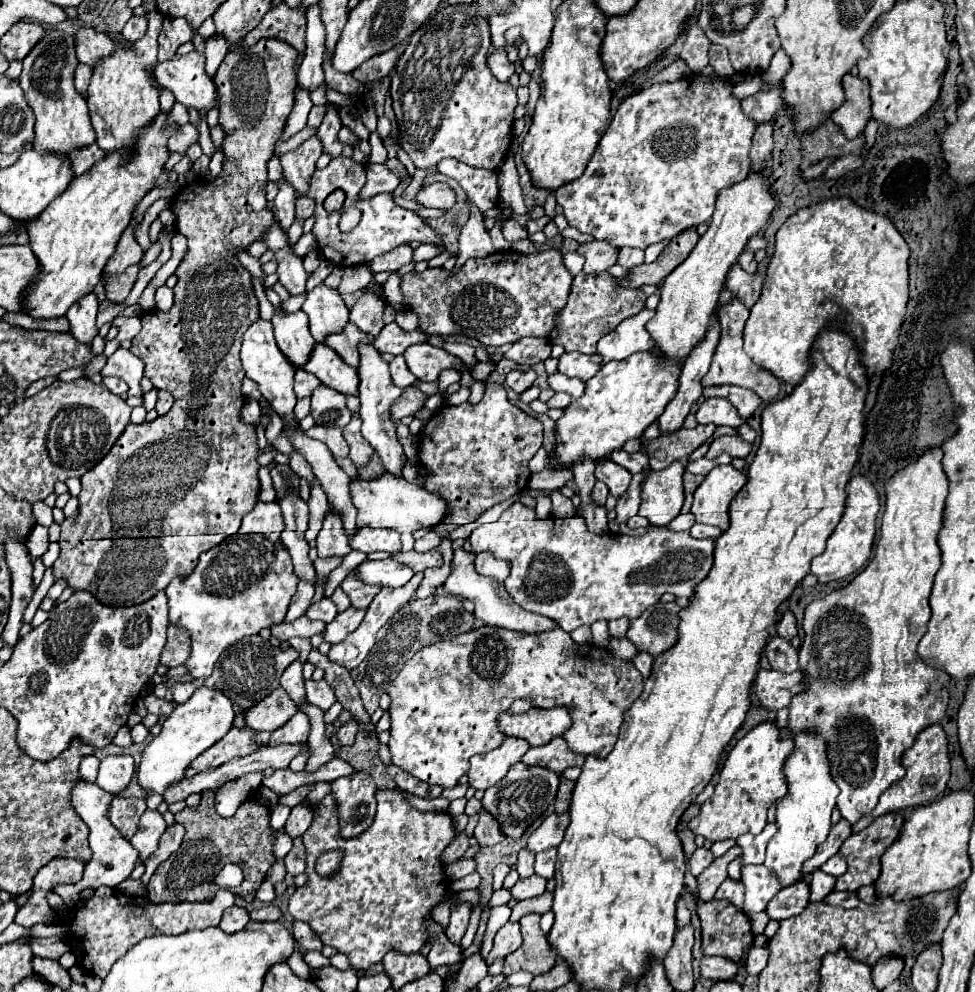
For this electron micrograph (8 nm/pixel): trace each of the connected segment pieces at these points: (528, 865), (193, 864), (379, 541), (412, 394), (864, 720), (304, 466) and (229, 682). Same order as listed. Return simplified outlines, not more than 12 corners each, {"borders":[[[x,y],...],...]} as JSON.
{"borders":[[[527,846],[519,850],[515,864],[521,878],[533,874],[535,854]],[[215,788],[175,814],[179,850],[147,884],[151,902],[205,902],[239,864],[255,900],[275,862],[269,808],[247,798],[211,828]],[[361,528],[349,546],[359,552],[401,550],[399,532]],[[415,386],[403,390],[391,408],[399,422],[423,408],[427,396]],[[947,476],[885,486],[875,556],[811,602],[789,730],[827,740],[841,818],[945,716],[931,618]],[[293,448],[289,468],[307,480],[313,480],[313,470],[303,454]],[[259,634],[221,652],[209,678],[173,682],[173,700],[217,688],[241,710],[279,686],[299,656]]]}

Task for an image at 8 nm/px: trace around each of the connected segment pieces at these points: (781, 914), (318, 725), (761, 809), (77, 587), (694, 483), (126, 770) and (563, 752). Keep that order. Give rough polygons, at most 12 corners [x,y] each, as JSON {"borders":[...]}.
{"borders":[[[805,880],[785,886],[767,904],[771,920],[797,916],[809,904]],[[305,700],[303,712],[311,720],[307,772],[333,758],[325,736],[323,710]],[[757,724],[689,822],[711,842],[759,834],[785,794],[793,734]],[[299,52],[213,82],[225,162],[171,198],[169,312],[131,352],[173,408],[83,478],[53,564],[135,606],[257,504],[239,350]],[[685,472],[685,504],[681,512],[691,510],[693,492],[703,476]],[[127,754],[101,760],[97,784],[119,794],[135,776]],[[559,736],[529,748],[523,764],[549,766],[561,774],[569,766],[583,766],[585,756],[569,752]]]}

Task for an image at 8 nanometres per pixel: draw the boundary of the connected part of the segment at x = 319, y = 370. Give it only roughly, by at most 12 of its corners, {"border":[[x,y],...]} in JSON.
{"border":[[315,344],[307,372],[321,384],[359,396],[357,370]]}

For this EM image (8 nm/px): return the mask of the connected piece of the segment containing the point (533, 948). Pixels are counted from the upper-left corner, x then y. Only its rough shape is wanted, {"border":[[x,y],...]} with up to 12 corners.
{"border":[[541,914],[519,920],[525,942],[505,958],[503,974],[549,972],[559,956],[541,932]]}

